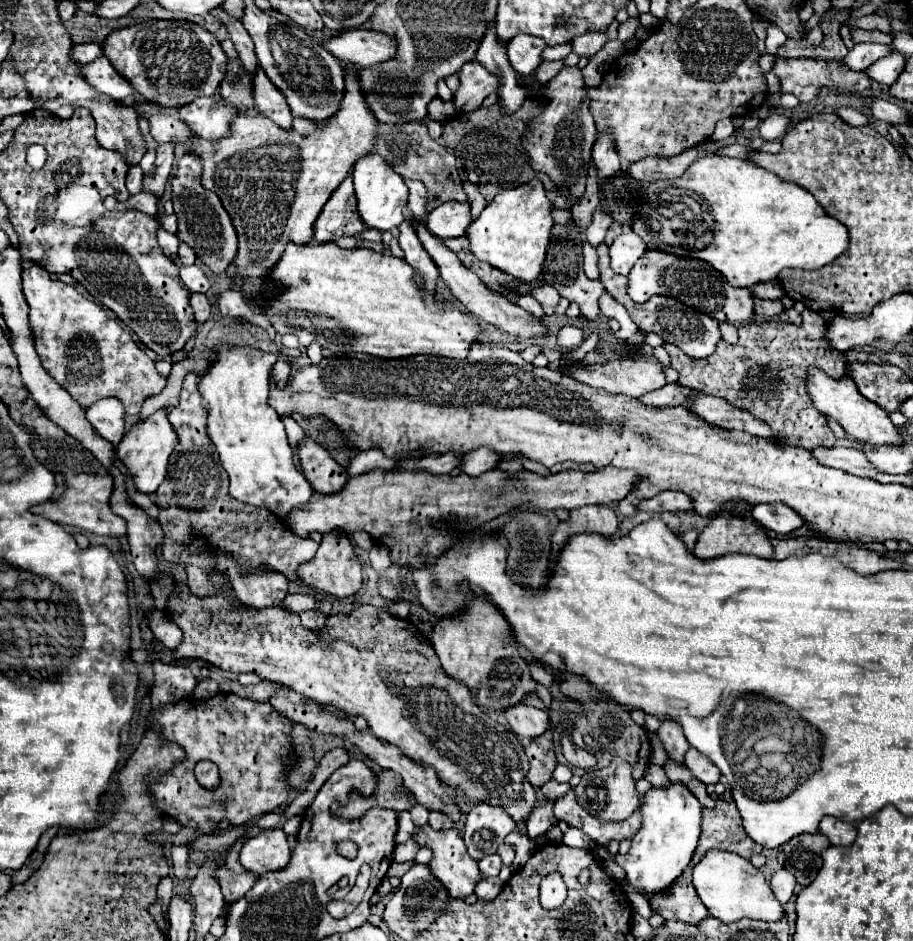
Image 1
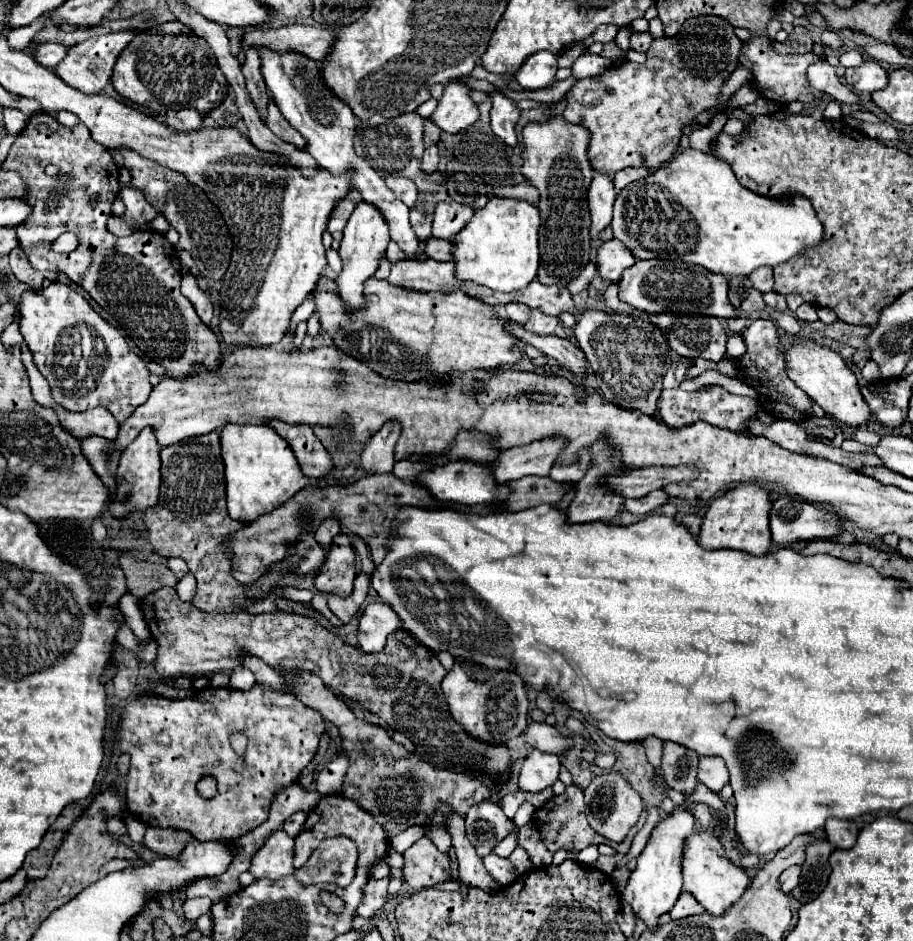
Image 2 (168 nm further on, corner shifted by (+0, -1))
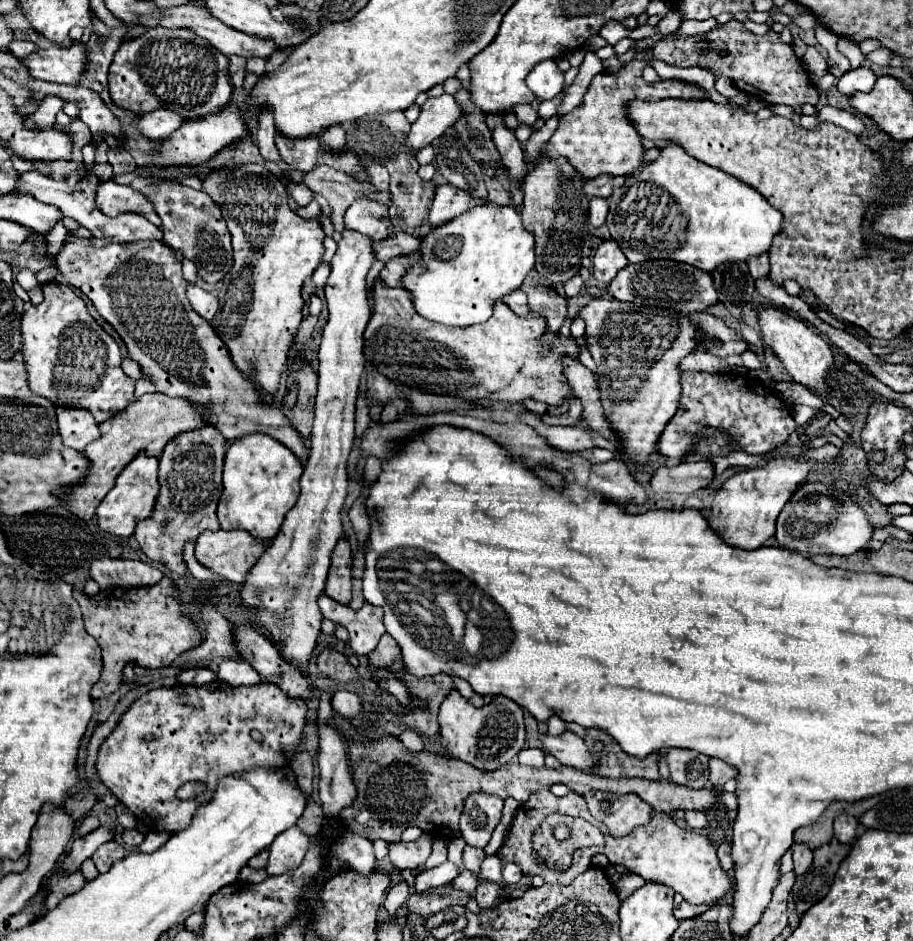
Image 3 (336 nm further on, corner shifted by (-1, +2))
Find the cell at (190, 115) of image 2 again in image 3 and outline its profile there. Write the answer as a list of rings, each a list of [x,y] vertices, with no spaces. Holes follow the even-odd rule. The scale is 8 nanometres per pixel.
[[[159,108],[149,114],[143,114],[141,120],[137,122],[137,126],[143,136],[153,138],[153,140],[163,140],[165,136],[179,130],[179,126],[183,126],[183,122],[185,122],[185,118],[181,118],[177,112]]]

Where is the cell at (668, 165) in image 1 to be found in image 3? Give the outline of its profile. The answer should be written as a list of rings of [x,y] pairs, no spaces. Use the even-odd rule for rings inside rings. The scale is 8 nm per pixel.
[[[603,174],[603,176],[597,176],[597,178],[591,178],[585,182],[585,194],[589,196],[603,196],[603,198],[609,198],[613,188],[617,184],[617,178],[615,176],[609,176],[609,174]]]

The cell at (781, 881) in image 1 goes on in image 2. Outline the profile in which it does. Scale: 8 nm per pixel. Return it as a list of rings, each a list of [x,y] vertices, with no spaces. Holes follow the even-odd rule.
[[[800,865],[798,867],[790,867],[786,869],[782,875],[780,875],[780,887],[782,887],[782,893],[790,895],[790,891],[798,885],[798,877],[800,877]]]

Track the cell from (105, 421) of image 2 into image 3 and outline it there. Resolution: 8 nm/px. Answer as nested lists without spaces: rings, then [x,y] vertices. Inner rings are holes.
[[[57,408],[59,434],[65,446],[75,450],[85,450],[85,446],[101,436],[99,424],[93,414],[85,408]]]

